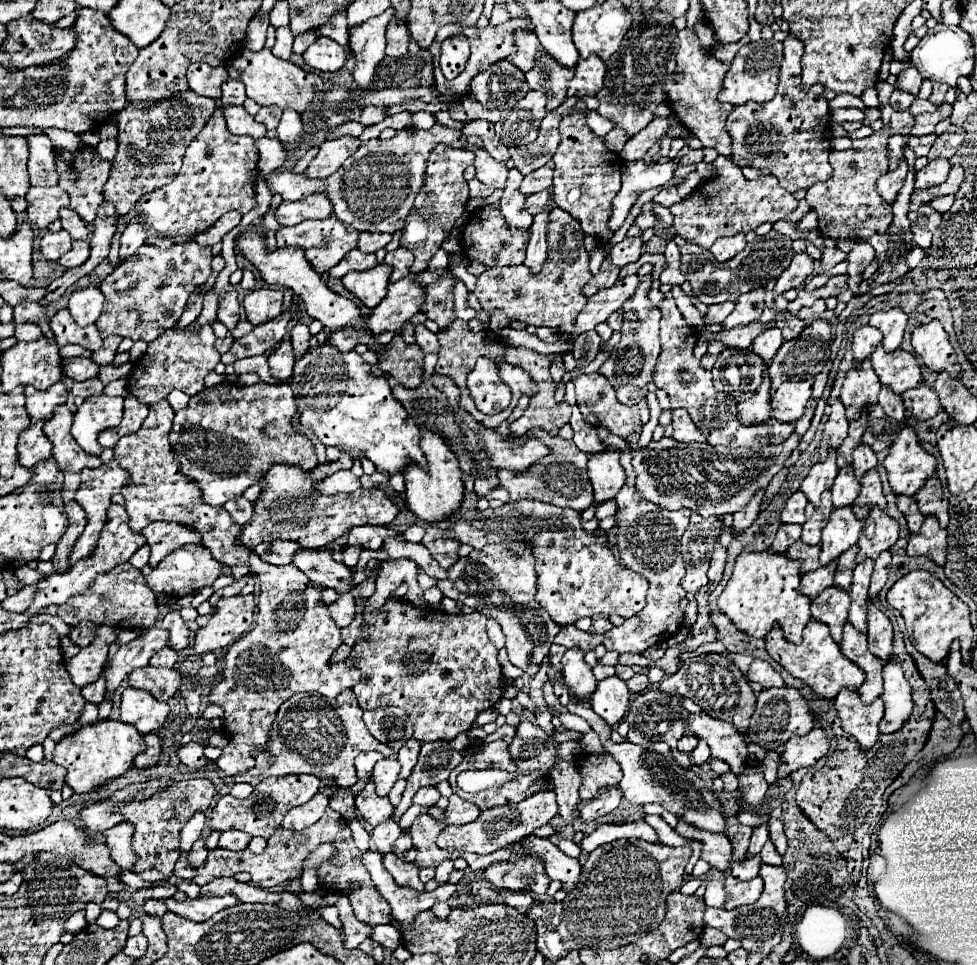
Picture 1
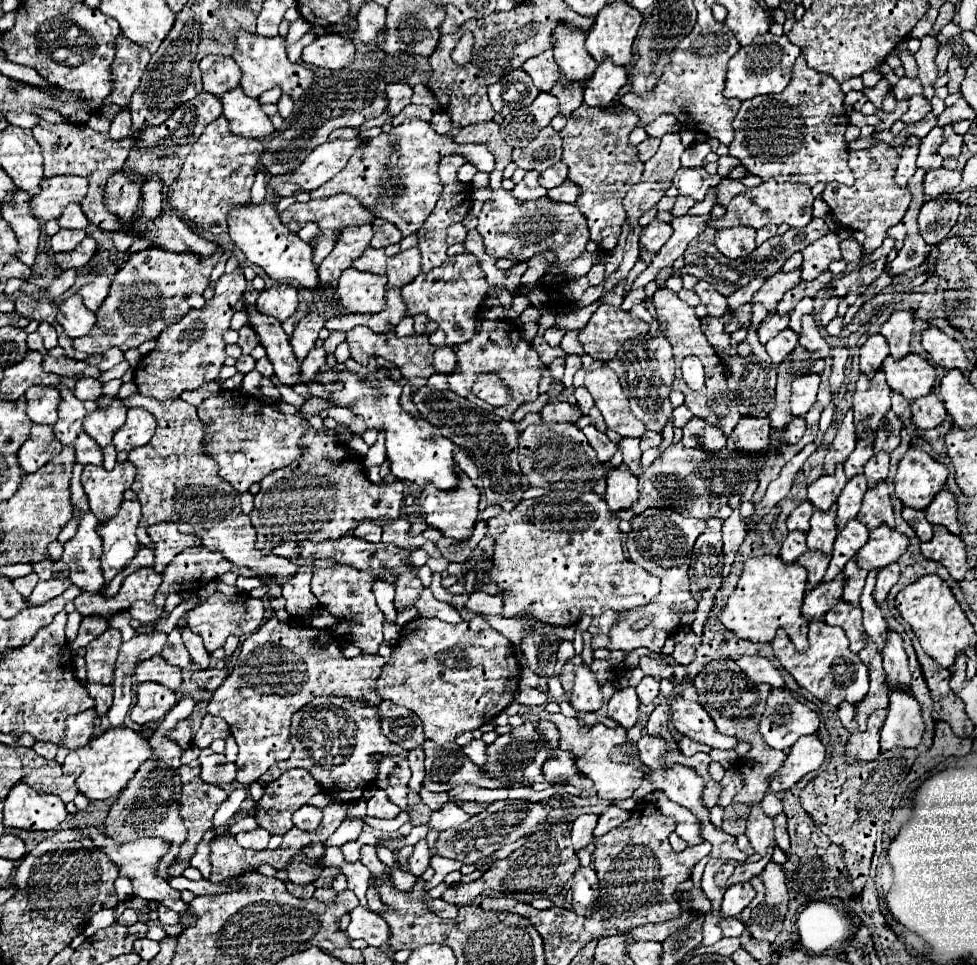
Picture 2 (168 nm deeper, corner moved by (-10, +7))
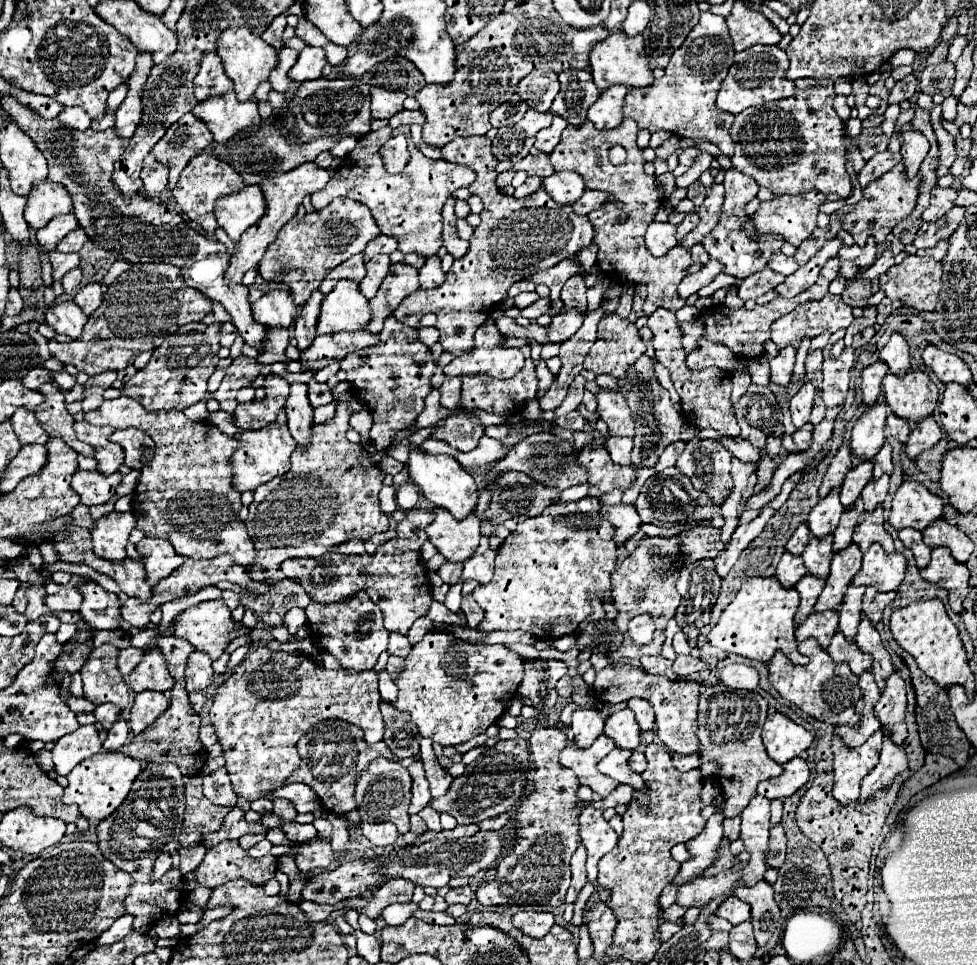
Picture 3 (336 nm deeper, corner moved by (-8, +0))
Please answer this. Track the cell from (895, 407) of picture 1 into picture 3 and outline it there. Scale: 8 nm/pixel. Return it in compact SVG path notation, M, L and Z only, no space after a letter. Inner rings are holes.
M888 415L886 419L886 427L888 427L888 435L896 437L902 445L908 441L908 435L910 435L910 425L906 419L898 419L896 415Z

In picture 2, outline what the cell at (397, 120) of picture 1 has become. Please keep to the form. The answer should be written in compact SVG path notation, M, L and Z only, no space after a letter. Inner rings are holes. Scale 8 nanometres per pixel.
M408 104L398 116L394 116L394 120L392 120L392 124L396 126L396 124L400 124L402 120L406 120L406 118L420 118L420 120L430 120L432 118L432 110L428 108L428 106L418 105L418 104Z

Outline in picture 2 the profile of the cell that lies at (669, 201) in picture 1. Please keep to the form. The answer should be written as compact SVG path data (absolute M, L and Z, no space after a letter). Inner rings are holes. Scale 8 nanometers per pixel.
M676 196L674 208L672 208L672 216L684 216L694 204L696 204L694 198L688 198L688 196Z

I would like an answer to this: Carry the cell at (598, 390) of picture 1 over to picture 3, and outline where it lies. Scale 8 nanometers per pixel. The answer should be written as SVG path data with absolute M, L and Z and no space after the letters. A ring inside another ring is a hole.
M600 391L598 399L598 415L608 425L610 435L626 435L634 437L634 415L618 391Z

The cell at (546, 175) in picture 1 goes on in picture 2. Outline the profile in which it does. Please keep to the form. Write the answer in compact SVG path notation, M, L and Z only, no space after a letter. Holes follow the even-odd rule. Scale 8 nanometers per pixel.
M558 162L540 174L540 184L544 188L554 188L560 186L566 178L568 178L568 166L564 162Z

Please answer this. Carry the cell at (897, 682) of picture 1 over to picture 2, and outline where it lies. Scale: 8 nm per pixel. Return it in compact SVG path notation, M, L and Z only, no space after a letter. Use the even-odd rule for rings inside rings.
M912 690L890 692L890 706L886 722L880 730L880 748L890 750L892 746L914 748L922 742L924 720L920 704L914 700Z

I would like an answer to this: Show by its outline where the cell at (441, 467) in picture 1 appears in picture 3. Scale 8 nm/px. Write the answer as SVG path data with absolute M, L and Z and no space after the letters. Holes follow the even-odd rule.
M434 509L436 519L426 527L428 541L438 549L446 561L464 563L474 555L480 543L480 521L472 513L462 521L452 519L446 509Z

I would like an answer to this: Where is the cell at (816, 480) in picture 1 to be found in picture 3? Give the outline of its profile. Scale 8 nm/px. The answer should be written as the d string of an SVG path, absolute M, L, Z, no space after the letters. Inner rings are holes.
M834 489L828 497L820 499L818 505L810 511L810 519L808 519L808 529L814 537L818 539L824 539L826 535L834 533L838 521L840 521L840 515L844 511L840 499L838 499L838 493L840 489Z

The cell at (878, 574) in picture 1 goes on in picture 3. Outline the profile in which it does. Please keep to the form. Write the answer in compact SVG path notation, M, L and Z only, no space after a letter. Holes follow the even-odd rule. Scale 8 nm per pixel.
M866 587L866 593L864 593L864 603L862 603L862 613L876 625L880 619L882 619L882 611L886 609L886 605L890 601L896 599L896 591L890 591L890 593L880 593L878 589L874 587Z

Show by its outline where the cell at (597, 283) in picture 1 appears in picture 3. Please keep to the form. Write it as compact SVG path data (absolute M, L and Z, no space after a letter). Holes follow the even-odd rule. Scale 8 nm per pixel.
M570 309L562 315L556 315L548 327L548 343L564 343L568 341L580 327L582 327L584 315Z

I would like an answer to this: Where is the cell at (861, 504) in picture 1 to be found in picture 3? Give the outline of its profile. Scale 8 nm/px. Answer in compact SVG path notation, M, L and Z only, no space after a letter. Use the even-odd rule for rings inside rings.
M876 507L874 513L864 511L860 515L860 525L854 531L854 543L866 553L872 543L882 545L886 553L894 553L894 543L892 537L884 529L884 509Z

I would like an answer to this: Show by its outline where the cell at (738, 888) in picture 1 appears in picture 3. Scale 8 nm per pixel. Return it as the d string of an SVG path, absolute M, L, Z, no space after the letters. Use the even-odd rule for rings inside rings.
M730 895L722 901L722 905L716 909L716 915L730 921L732 925L738 925L742 921L750 919L750 905L744 901L738 901L738 897Z

